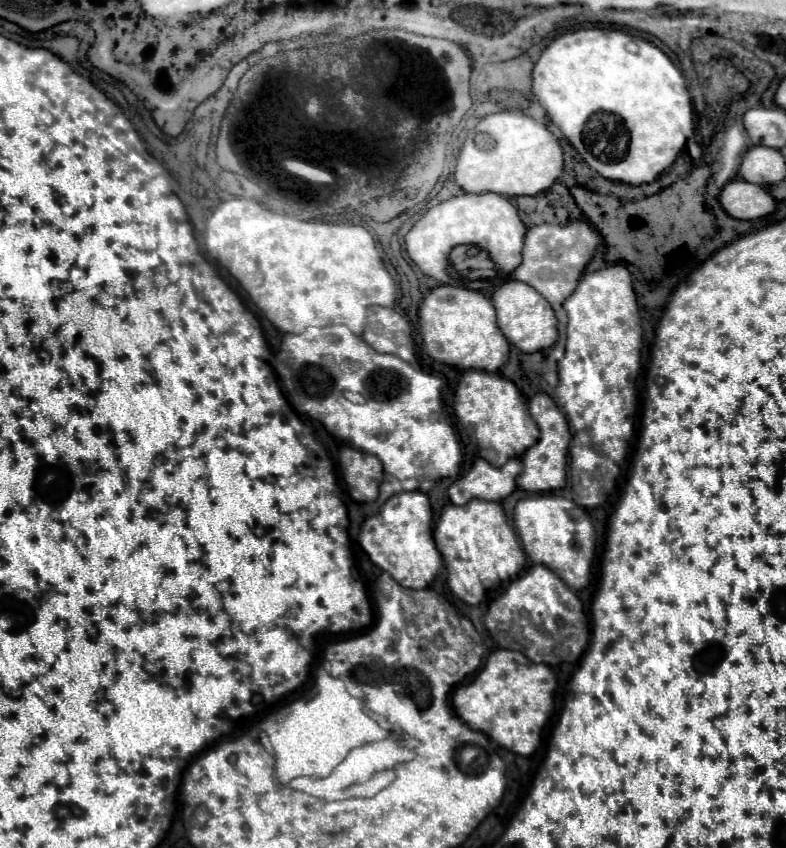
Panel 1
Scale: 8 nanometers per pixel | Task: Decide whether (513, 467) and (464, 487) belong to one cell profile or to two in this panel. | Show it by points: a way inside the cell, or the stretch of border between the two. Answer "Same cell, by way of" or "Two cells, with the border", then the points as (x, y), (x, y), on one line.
Same cell, by way of (509, 468), (505, 474), (487, 479)

